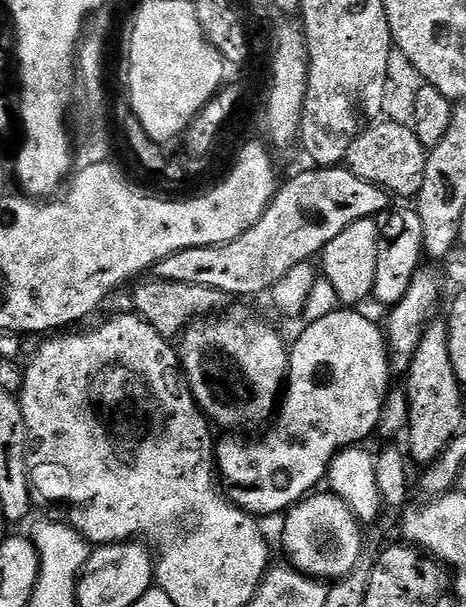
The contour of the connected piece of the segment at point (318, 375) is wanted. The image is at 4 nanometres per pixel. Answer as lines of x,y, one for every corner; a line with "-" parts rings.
336,310
325,314
325,318
310,321
306,326
308,328
296,338
295,345
292,343
289,348
287,378
285,381
285,391
281,397
281,407
278,409
277,419
274,421
273,427
267,430
272,430
272,432
265,433
263,440
255,440
252,444
247,440
242,440
239,436
231,436
235,434
227,434
227,437
224,440
222,437
215,446
215,463
217,465
218,475
221,477
222,483
224,480
228,484
227,490
225,488
226,498
236,508
242,508
244,512
252,513
259,518
271,516
274,512
283,514
294,508
300,500
304,499
308,494
314,493
326,481
327,470
331,465
331,460
337,453
343,451
345,448
353,448
367,442
363,440
369,439
371,434
374,435
378,429
383,406
387,401
389,389
391,388
389,387
391,384
391,376
393,377
391,353
387,347
387,338
384,329
380,325
378,328
369,317
362,316
359,310

